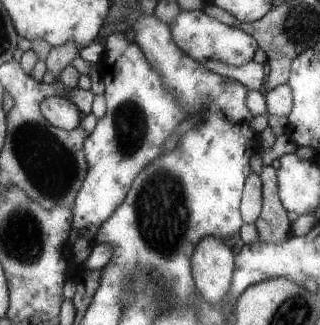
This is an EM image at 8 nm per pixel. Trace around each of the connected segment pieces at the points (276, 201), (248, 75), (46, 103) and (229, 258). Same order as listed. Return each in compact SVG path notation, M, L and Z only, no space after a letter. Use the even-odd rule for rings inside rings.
M271 165L263 166L260 178L263 184L263 205L255 225L258 241L266 244L282 244L297 232L288 220L288 212L278 196L277 170Z
M216 60L202 62L202 65L216 74L240 82L244 87L250 88L250 90L259 91L263 84L264 65L258 64L258 62L253 60L242 66L232 66Z
M59 96L45 98L41 102L41 111L51 125L69 132L74 130L84 117L76 104Z
M206 236L194 249L192 270L197 290L210 304L216 304L233 283L234 252L230 254L230 248L222 240Z

